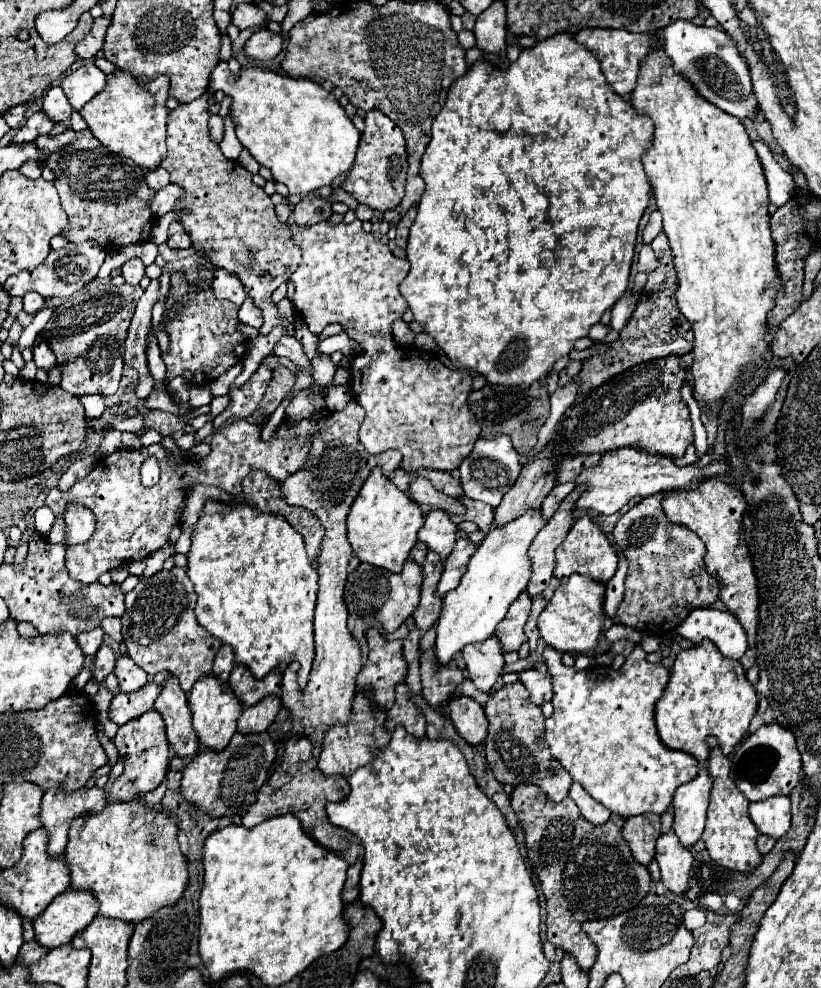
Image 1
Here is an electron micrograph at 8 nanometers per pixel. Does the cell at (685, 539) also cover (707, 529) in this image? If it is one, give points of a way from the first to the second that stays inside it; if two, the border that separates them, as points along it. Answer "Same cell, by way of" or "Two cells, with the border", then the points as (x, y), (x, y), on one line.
Two cells, with the border (664, 493), (662, 507), (667, 518), (673, 524), (678, 524), (692, 530), (705, 543), (705, 568), (715, 580), (719, 581), (719, 599)

